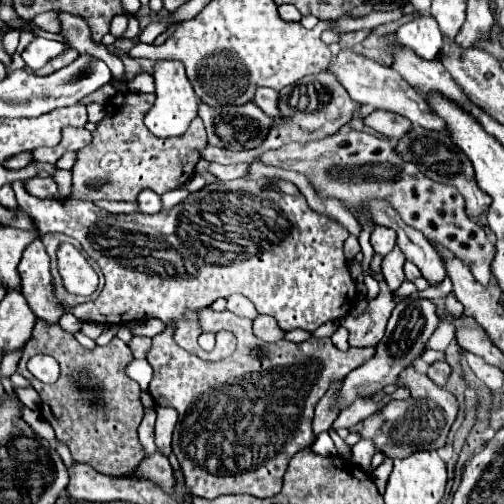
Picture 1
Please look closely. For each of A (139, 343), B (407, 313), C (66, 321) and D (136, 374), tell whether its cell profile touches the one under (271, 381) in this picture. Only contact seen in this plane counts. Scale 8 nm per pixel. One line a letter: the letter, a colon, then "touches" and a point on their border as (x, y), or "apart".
A: touches (149, 349)
B: touches (358, 366)
C: apart
D: touches (153, 373)

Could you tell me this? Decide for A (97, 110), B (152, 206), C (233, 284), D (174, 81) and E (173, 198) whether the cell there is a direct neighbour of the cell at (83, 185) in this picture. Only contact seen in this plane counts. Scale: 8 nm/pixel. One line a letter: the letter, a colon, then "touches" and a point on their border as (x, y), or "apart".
A: touches (104, 115)
B: touches (151, 190)
C: touches (92, 201)
D: touches (162, 136)
E: touches (173, 189)

